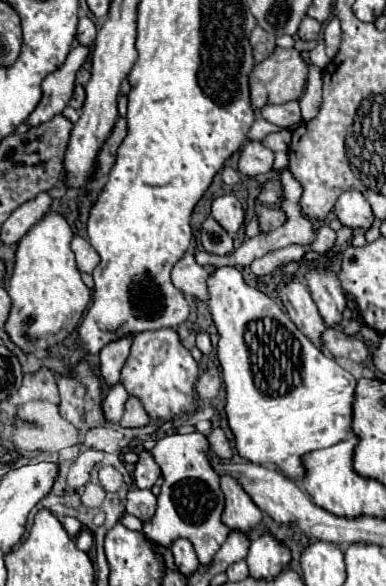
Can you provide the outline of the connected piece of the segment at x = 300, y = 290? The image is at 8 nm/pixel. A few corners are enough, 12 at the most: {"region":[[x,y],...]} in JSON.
{"region":[[297,278],[279,286],[293,324],[315,346],[325,322]]}

